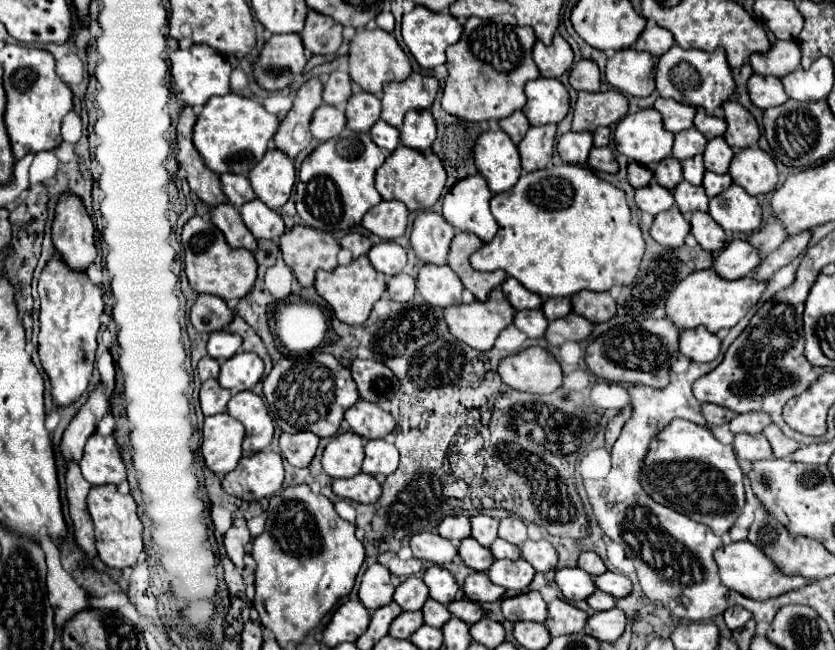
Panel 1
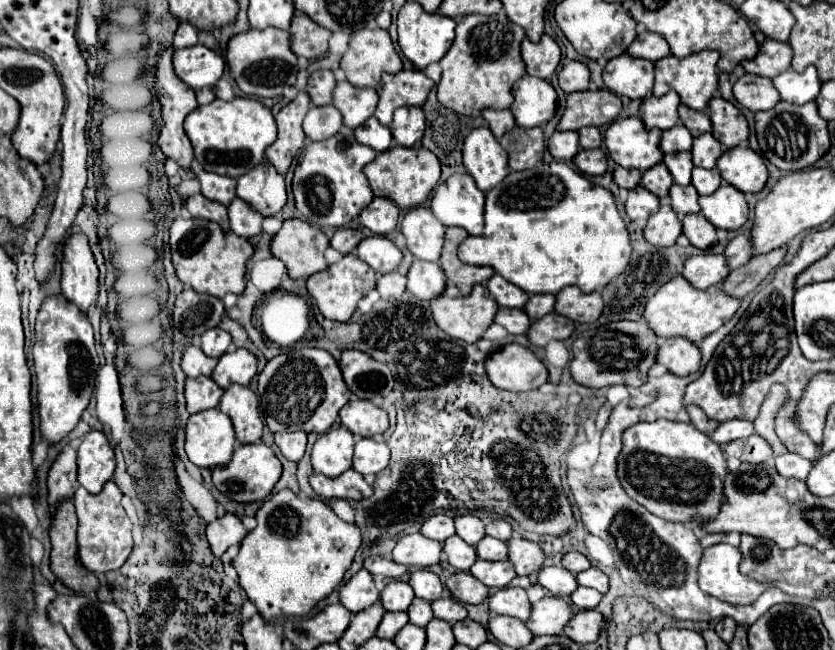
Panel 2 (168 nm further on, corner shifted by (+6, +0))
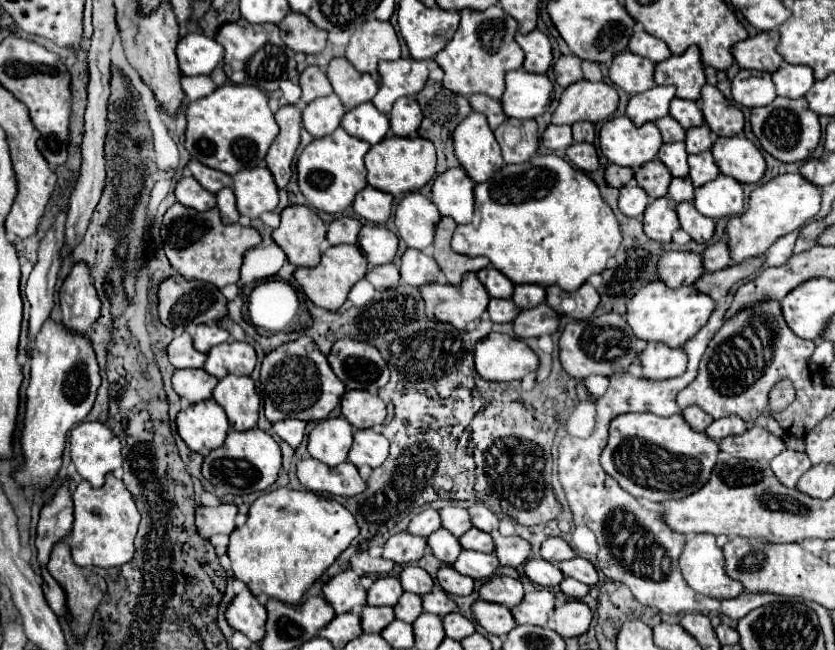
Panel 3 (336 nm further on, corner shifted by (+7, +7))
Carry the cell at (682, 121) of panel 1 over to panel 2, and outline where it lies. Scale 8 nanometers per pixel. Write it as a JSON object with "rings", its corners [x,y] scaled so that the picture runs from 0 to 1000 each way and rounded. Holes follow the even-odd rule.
{"rings":[[[799,142],[792,151],[777,148],[770,154],[768,160],[768,178],[775,197],[792,197],[792,200],[801,200],[813,188],[813,166],[816,154],[811,142]]]}

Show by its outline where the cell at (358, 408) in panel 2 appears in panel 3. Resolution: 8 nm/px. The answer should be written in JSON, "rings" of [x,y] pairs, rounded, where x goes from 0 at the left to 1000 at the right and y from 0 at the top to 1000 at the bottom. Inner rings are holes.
{"rings":[[[419,598],[410,608],[410,638],[424,660],[441,660],[460,651],[462,623],[453,608],[443,608],[436,598]]]}

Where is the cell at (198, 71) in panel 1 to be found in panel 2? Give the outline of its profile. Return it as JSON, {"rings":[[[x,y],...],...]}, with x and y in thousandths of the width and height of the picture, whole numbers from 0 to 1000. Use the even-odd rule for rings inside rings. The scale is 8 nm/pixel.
{"rings":[[[241,68],[212,74],[207,80],[207,108],[212,120],[234,142],[243,135],[257,135],[267,117],[267,105],[267,89]]]}

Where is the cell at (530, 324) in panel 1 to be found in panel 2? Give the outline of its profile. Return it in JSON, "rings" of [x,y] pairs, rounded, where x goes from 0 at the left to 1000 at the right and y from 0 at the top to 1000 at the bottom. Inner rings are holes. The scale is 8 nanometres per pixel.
{"rings":[[[600,474],[593,486],[593,495],[607,505],[610,514],[631,514],[636,502],[636,489],[631,486],[629,477],[610,477],[610,474]]]}

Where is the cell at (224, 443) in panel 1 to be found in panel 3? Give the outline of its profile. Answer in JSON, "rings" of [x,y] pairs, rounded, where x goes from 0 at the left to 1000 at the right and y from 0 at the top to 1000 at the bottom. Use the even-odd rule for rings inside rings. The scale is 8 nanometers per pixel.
{"rings":[[[256,614],[237,617],[218,629],[211,642],[211,657],[220,682],[242,700],[263,688],[275,663],[273,642]]]}

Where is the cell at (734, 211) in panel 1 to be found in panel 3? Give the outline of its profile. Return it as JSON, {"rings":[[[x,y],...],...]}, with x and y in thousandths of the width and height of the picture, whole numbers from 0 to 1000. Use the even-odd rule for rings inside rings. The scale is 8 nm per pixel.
{"rings":[[[862,266],[855,278],[848,278],[834,291],[831,315],[843,334],[850,337],[884,331],[891,322],[889,285],[879,272]]]}

